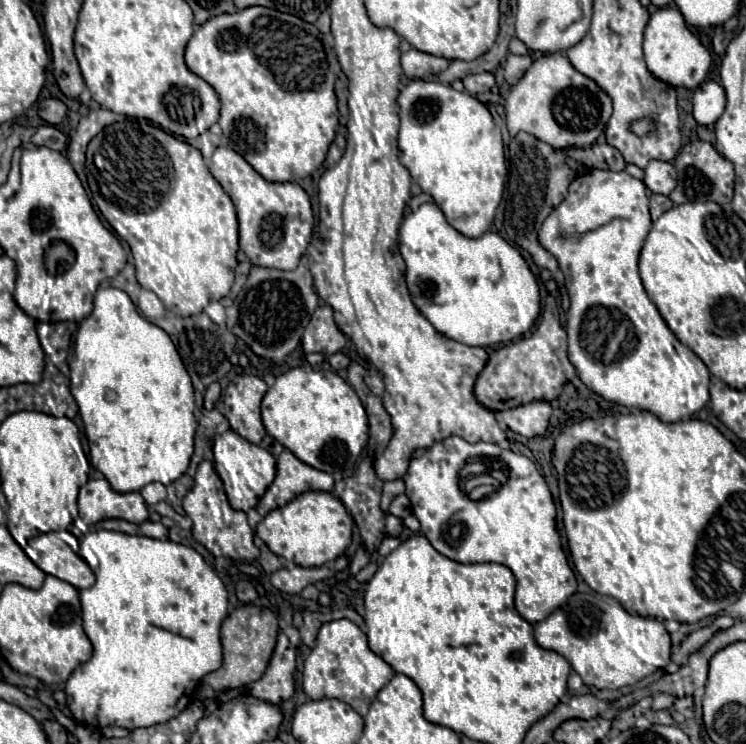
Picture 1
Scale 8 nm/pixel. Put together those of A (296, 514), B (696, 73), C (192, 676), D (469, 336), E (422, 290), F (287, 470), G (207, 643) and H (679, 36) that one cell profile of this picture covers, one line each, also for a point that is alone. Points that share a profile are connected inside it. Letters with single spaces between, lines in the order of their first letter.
A
B H
C G
D E
F

